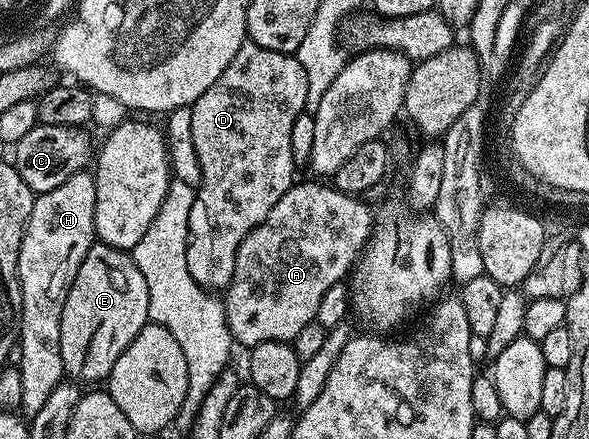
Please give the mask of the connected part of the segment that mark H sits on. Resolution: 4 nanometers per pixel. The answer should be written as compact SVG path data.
M86 168L69 176L58 188L35 197L32 216L26 225L18 253L18 279L22 293L18 344L24 350L24 356L17 369L23 415L32 416L40 412L52 388L64 380L60 360L60 316L64 312L64 300L68 300L72 280L76 280L76 272L80 272L84 256L96 242L95 208L96 184L93 173Z

